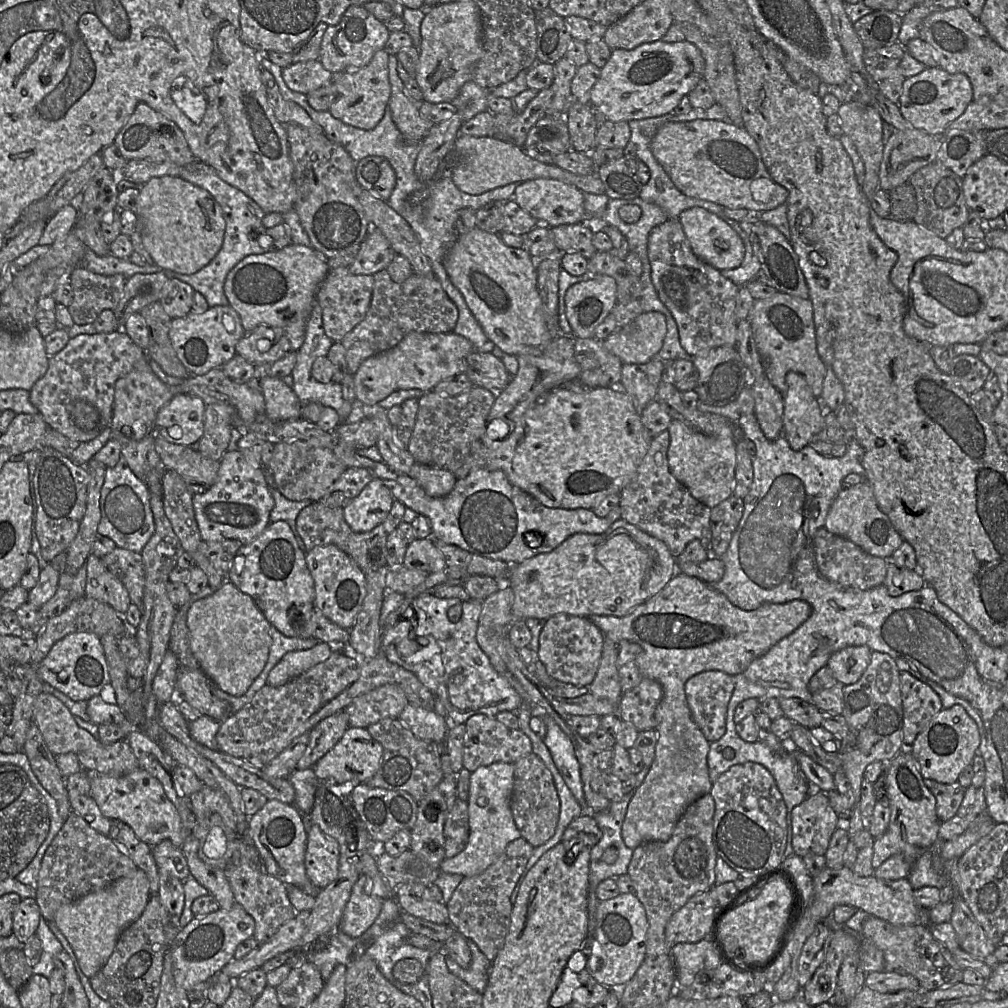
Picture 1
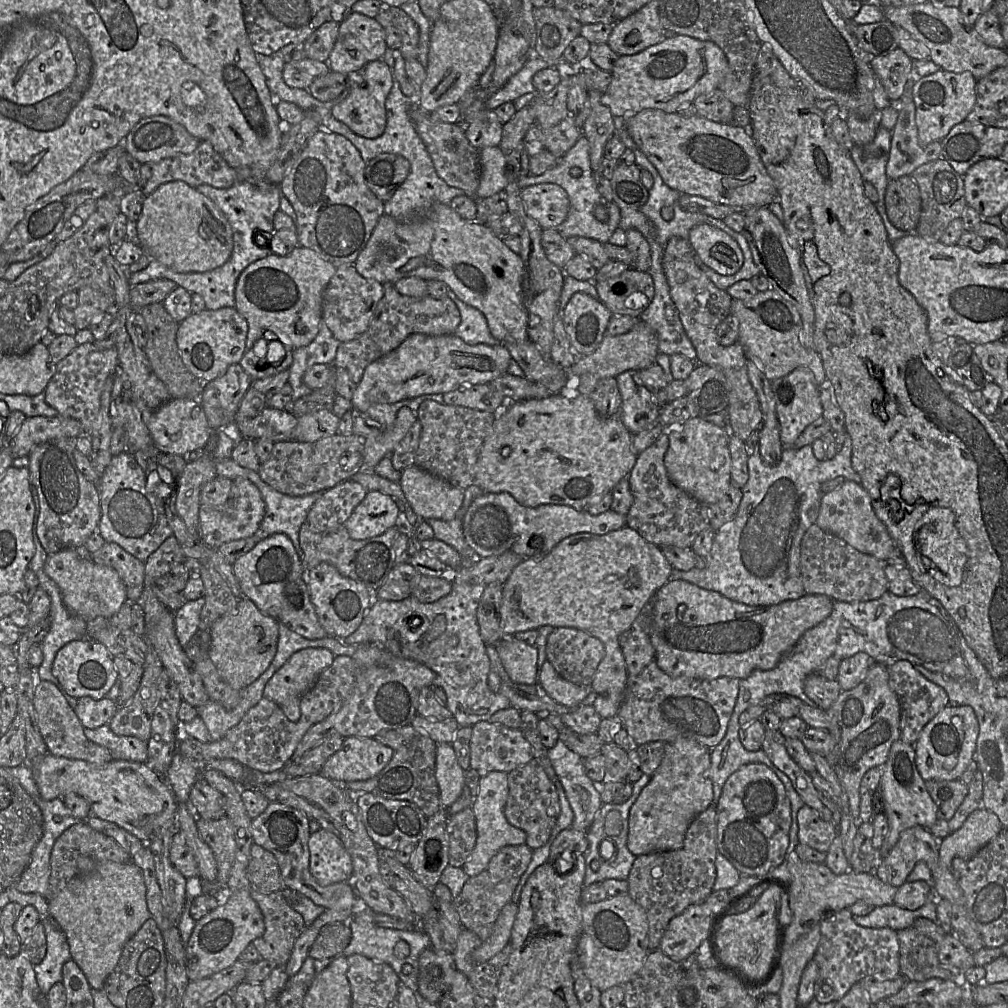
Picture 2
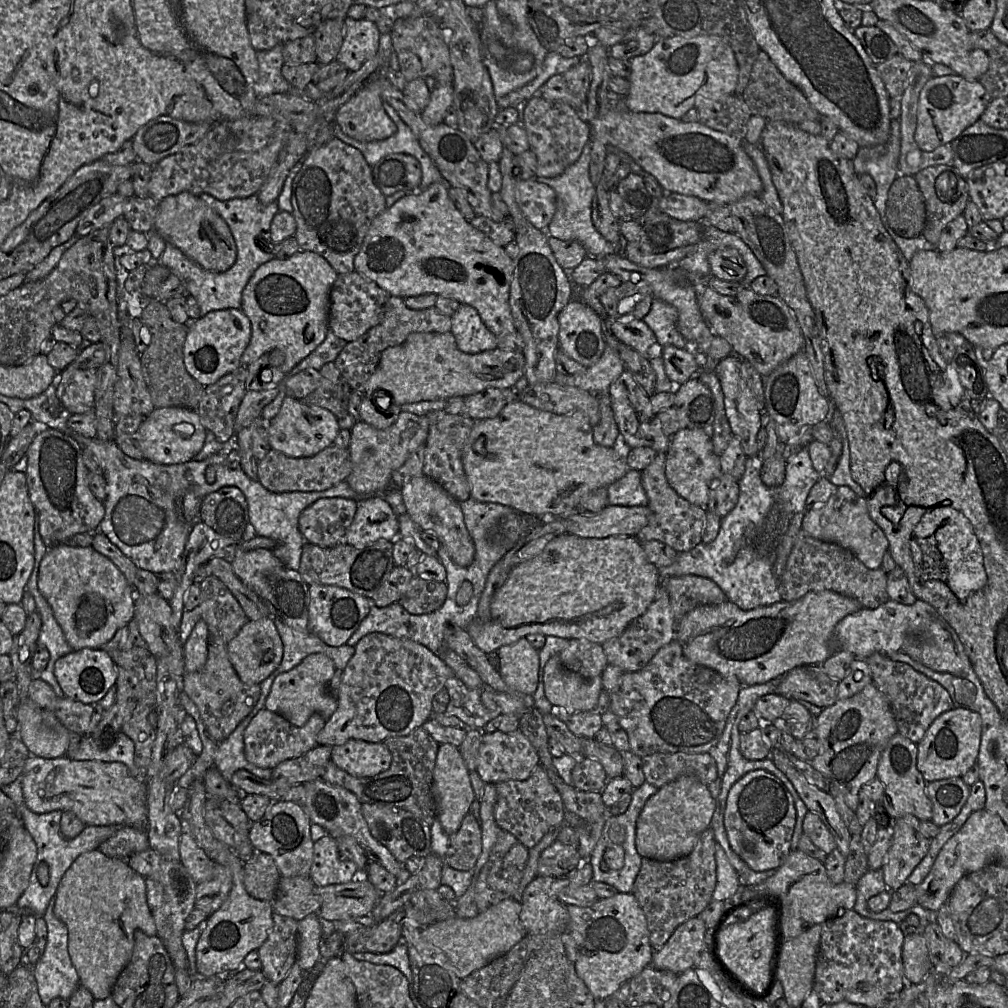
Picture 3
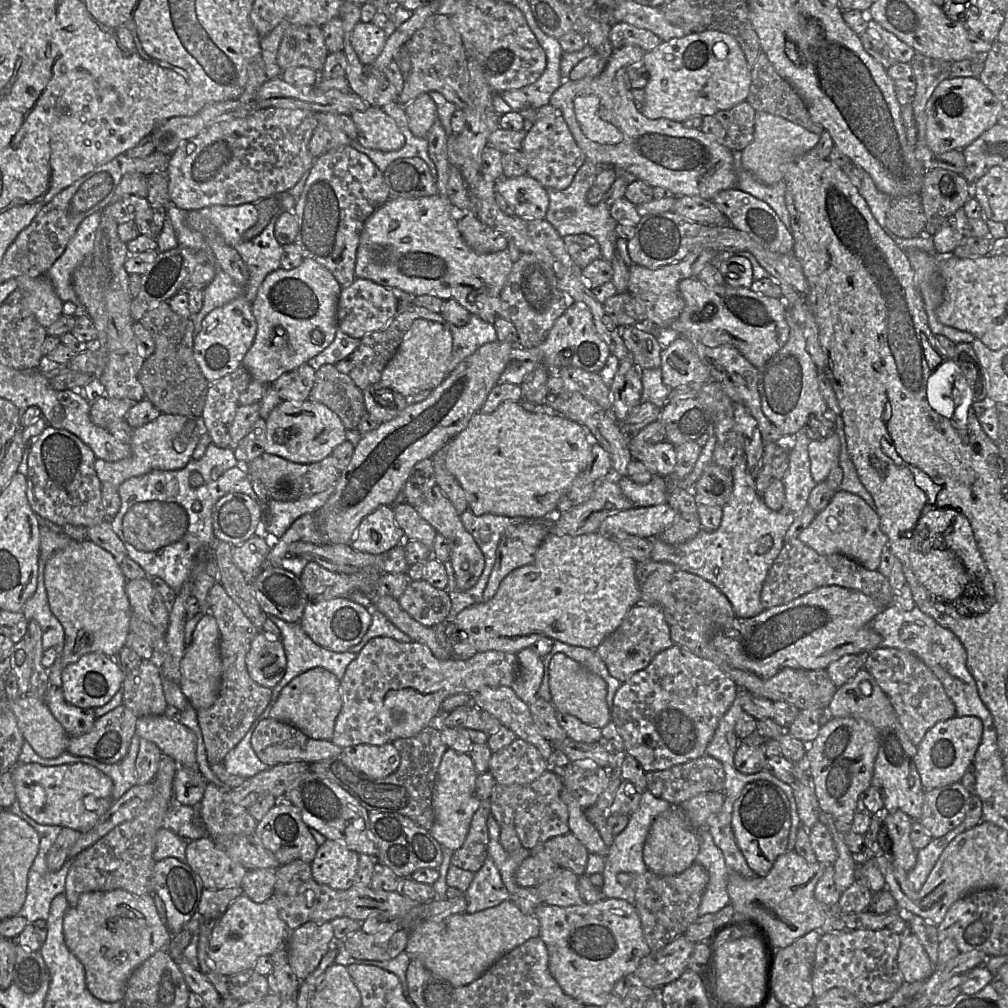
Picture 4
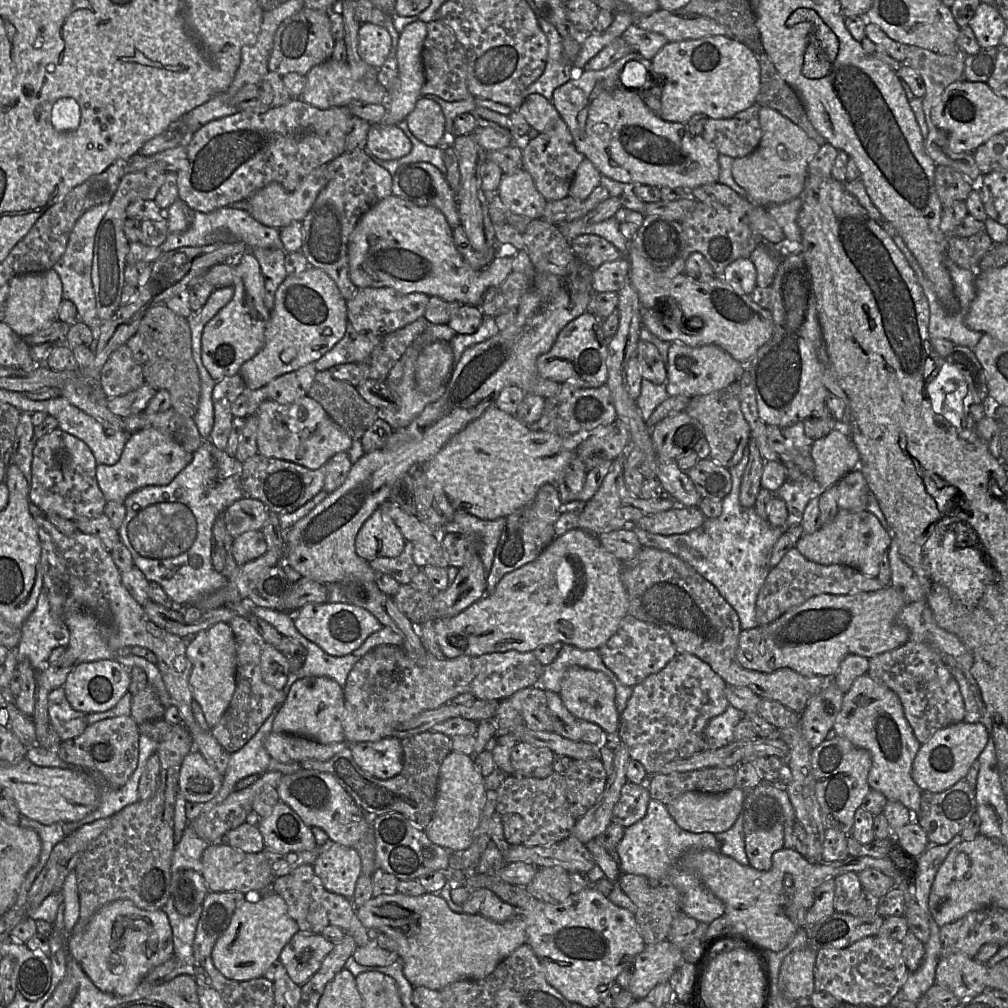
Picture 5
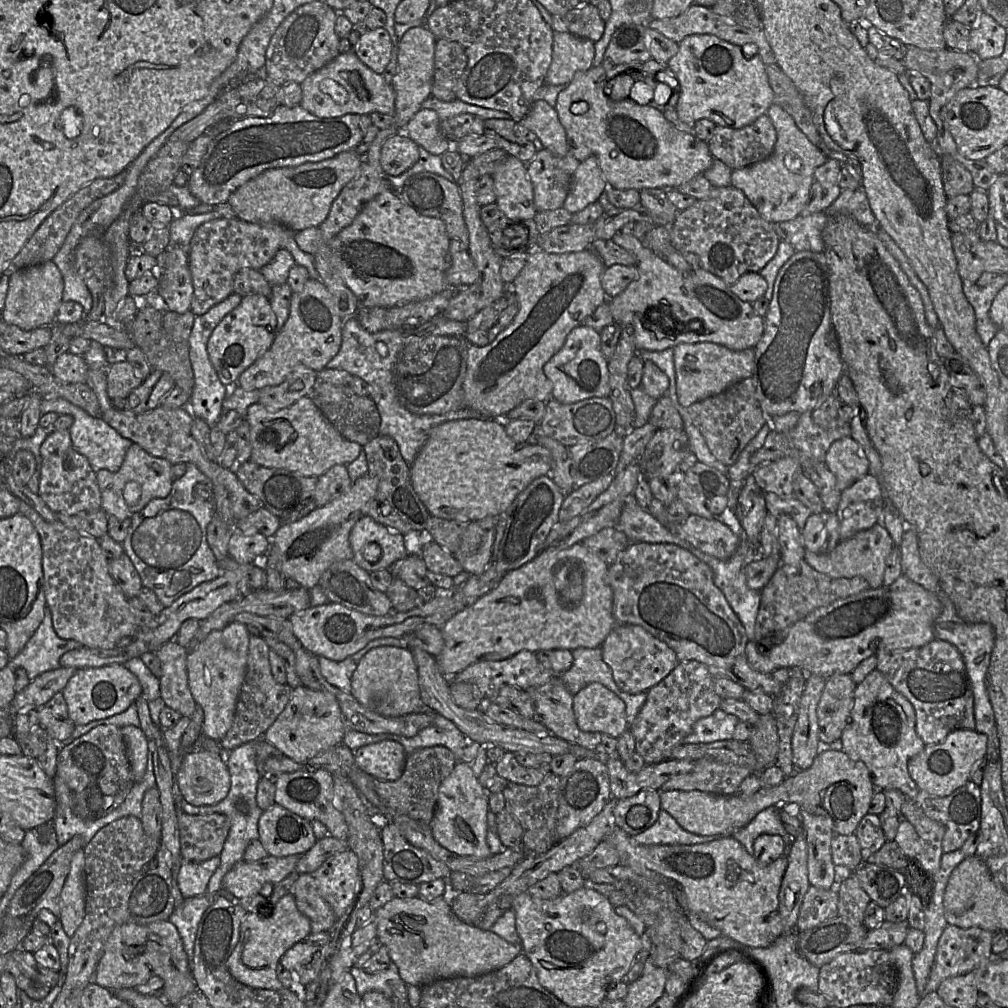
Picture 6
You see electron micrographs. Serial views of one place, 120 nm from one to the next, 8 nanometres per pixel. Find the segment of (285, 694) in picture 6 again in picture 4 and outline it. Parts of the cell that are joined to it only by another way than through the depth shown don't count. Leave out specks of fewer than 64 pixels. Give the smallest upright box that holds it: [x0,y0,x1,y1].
[197,582,272,765]

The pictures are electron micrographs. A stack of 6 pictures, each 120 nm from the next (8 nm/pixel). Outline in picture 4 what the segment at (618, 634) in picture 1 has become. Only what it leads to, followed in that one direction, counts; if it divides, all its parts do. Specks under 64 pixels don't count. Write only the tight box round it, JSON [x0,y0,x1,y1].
[643,586,883,876]

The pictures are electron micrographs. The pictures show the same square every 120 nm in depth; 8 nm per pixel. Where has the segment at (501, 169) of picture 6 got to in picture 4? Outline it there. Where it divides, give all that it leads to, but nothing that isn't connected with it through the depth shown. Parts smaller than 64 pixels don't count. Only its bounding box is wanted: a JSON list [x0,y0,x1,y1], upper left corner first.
[496,174,549,219]

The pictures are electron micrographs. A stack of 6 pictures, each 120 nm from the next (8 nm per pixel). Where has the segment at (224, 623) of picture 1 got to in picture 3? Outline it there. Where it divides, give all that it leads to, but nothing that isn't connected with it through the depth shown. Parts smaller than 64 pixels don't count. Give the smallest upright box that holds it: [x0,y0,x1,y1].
[228,616,283,684]

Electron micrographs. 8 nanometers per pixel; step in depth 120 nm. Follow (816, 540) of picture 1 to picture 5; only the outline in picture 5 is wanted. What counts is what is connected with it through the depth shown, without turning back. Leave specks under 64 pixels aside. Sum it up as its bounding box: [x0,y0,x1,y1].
[756,546,883,625]

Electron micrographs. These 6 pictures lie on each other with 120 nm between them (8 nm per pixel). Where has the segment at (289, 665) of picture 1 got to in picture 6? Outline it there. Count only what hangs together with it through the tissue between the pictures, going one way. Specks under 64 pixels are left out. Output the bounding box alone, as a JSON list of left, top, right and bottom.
[263,685,346,762]

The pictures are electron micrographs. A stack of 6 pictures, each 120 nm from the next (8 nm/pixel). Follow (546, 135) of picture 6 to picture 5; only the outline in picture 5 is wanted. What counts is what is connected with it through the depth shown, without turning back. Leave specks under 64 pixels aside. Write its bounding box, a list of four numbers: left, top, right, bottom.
[516,94,562,133]

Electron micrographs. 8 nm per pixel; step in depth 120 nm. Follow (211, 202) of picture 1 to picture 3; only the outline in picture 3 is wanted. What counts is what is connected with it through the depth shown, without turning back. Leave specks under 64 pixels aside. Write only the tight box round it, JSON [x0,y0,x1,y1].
[154,192,236,272]

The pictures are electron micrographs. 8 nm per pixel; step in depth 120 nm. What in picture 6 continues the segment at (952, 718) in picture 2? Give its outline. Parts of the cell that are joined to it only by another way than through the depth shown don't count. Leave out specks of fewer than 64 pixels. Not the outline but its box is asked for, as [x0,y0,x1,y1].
[908,730,987,797]

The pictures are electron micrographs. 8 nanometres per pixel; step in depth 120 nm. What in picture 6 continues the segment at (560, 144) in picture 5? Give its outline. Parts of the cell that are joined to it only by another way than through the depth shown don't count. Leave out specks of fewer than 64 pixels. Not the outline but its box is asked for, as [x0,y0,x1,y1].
[527,148,580,212]

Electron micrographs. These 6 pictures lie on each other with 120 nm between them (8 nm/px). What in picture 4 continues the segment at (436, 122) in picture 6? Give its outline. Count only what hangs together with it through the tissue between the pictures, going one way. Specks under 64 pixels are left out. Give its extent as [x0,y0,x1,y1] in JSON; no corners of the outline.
[404,93,438,138]

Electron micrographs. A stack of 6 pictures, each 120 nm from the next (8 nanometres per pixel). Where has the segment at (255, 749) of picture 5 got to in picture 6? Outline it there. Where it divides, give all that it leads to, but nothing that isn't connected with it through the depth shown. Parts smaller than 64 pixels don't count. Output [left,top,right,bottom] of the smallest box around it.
[181,741,264,896]

